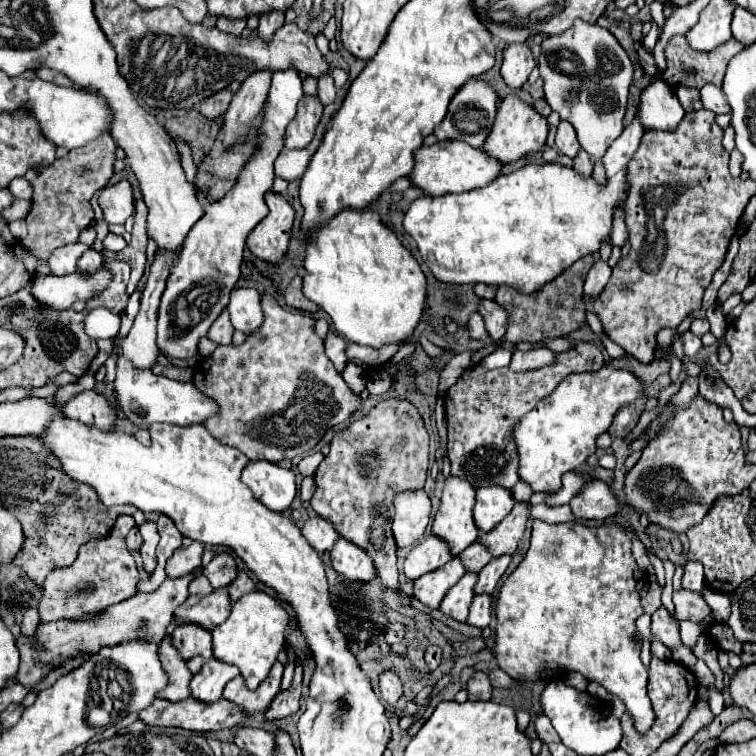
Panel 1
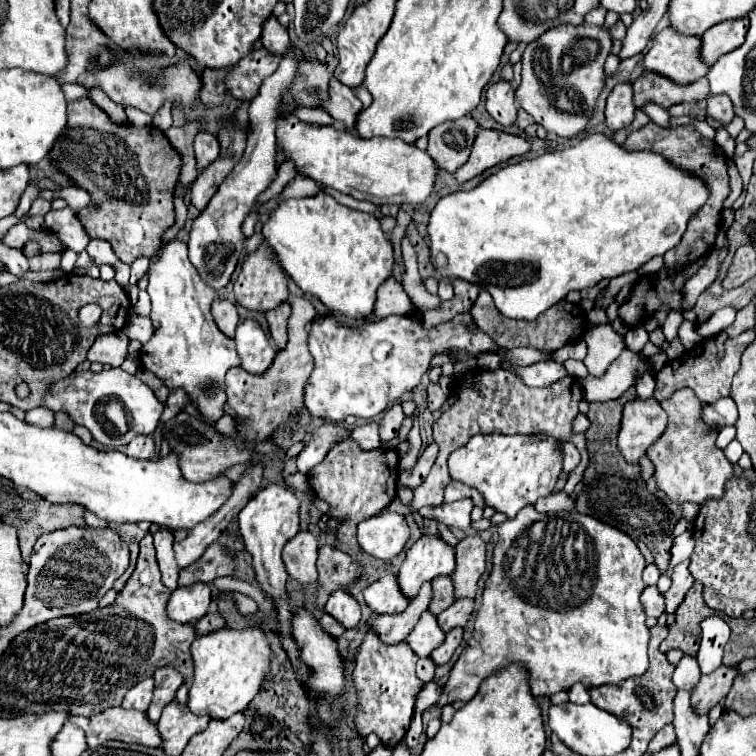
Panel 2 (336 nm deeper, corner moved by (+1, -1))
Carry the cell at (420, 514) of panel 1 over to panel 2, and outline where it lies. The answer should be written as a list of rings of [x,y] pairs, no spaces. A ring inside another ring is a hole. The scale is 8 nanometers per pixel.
[[[380,513],[358,525],[358,543],[378,559],[394,559],[410,539],[410,527],[400,513]]]

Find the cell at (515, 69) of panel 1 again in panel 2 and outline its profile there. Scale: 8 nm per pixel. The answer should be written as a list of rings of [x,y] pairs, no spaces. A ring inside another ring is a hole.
[[[498,79],[486,91],[486,111],[502,125],[512,125],[516,121],[516,89],[506,79]]]

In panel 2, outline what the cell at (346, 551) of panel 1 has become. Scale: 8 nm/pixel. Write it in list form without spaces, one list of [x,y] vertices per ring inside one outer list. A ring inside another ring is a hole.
[[[340,589],[334,591],[326,603],[326,611],[330,615],[334,615],[346,629],[352,629],[354,625],[358,625],[360,621],[360,603],[356,601],[354,595],[350,595],[348,591]]]

